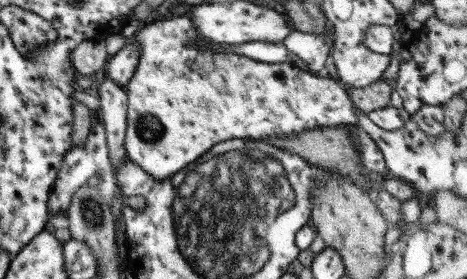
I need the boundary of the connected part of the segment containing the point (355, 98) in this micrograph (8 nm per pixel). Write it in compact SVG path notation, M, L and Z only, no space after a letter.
M381 77L364 87L349 86L346 92L352 104L364 113L370 110L390 106L390 94L393 88Z

